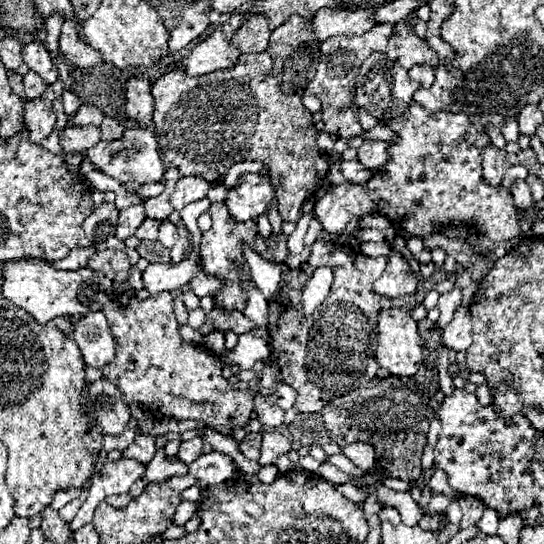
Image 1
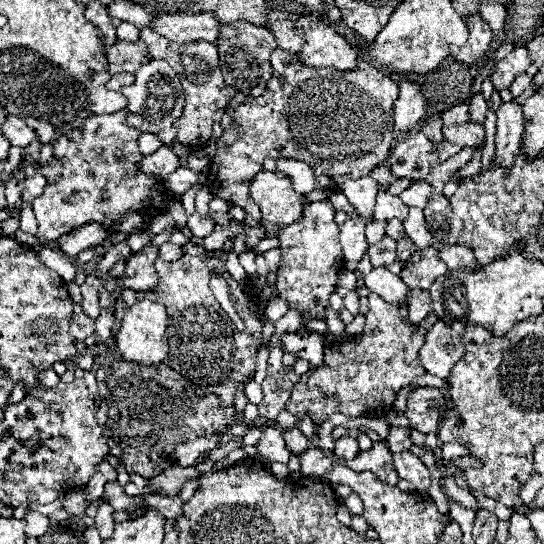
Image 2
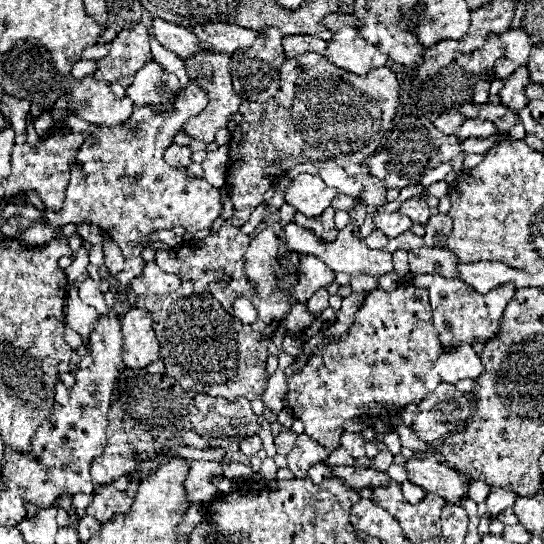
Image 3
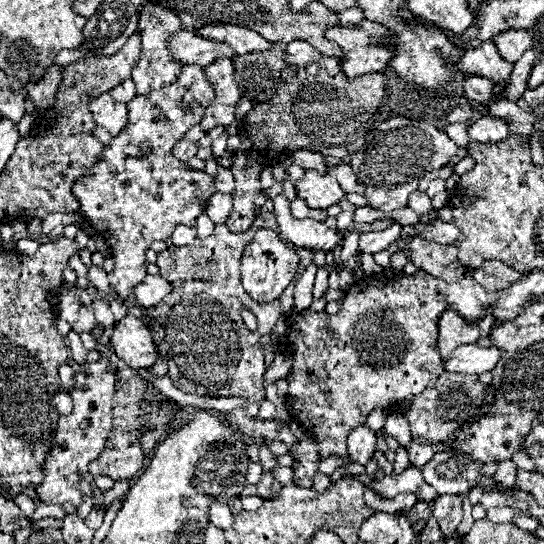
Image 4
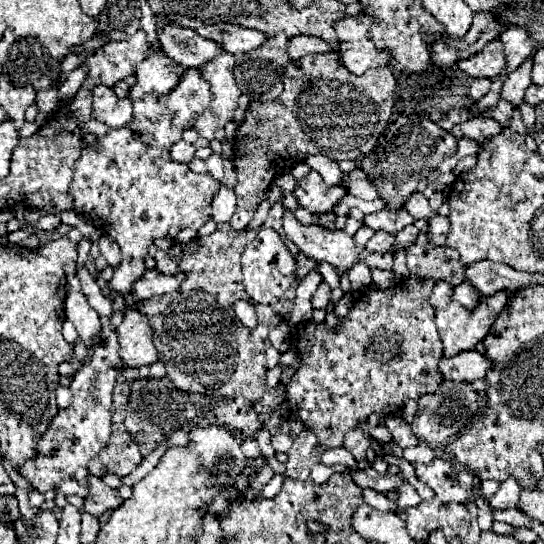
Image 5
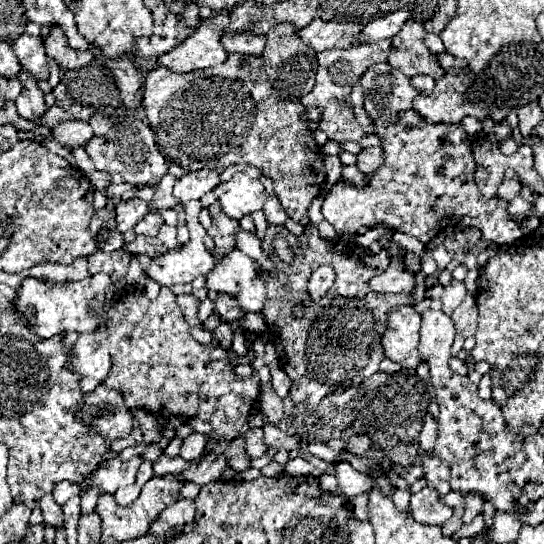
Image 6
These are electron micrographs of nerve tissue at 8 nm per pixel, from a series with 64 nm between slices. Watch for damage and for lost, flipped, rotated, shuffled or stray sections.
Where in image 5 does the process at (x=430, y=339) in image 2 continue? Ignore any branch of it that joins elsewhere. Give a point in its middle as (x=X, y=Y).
(x=470, y=365)

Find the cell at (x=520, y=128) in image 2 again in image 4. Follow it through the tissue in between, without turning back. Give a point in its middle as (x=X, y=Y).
(x=516, y=87)

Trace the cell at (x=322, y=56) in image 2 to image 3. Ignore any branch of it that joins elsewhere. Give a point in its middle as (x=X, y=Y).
(x=348, y=50)

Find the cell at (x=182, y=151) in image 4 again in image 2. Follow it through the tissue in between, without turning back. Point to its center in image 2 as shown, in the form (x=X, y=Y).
(x=164, y=162)

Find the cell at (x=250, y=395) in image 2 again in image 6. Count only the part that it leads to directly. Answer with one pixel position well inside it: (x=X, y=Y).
(x=281, y=383)

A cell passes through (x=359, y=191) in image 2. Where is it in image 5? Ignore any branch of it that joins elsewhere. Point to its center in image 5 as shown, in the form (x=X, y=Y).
(x=328, y=169)

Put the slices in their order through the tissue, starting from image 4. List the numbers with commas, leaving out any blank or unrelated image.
4, 5, 3, 6, 1, 2

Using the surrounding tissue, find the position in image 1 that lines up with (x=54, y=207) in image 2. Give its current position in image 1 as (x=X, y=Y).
(x=495, y=204)

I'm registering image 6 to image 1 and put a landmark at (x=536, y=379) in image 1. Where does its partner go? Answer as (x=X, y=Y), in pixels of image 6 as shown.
(x=542, y=367)

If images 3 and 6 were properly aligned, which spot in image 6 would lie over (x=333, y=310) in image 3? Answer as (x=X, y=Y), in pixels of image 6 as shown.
(x=210, y=310)

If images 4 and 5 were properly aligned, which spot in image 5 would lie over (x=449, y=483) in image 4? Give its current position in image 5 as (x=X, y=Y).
(x=454, y=491)

